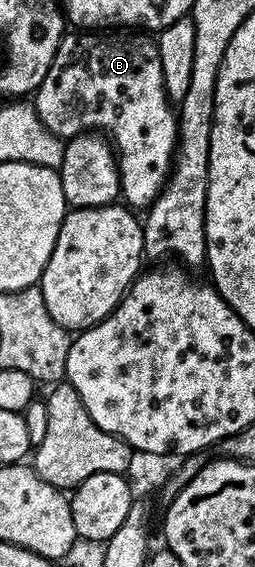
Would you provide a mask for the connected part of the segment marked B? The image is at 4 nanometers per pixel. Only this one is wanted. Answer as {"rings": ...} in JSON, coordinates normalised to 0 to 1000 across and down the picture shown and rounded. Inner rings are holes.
{"rings":[[[255,56],[196,111],[196,125],[180,125],[180,139],[165,139],[165,146],[141,155],[133,190],[173,222],[239,245],[349,231],[416,231],[467,282],[471,339],[482,353],[522,370],[576,370],[612,346],[643,335],[690,275],[698,199],[643,157],[635,104],[620,97],[620,83],[576,56]]]}

